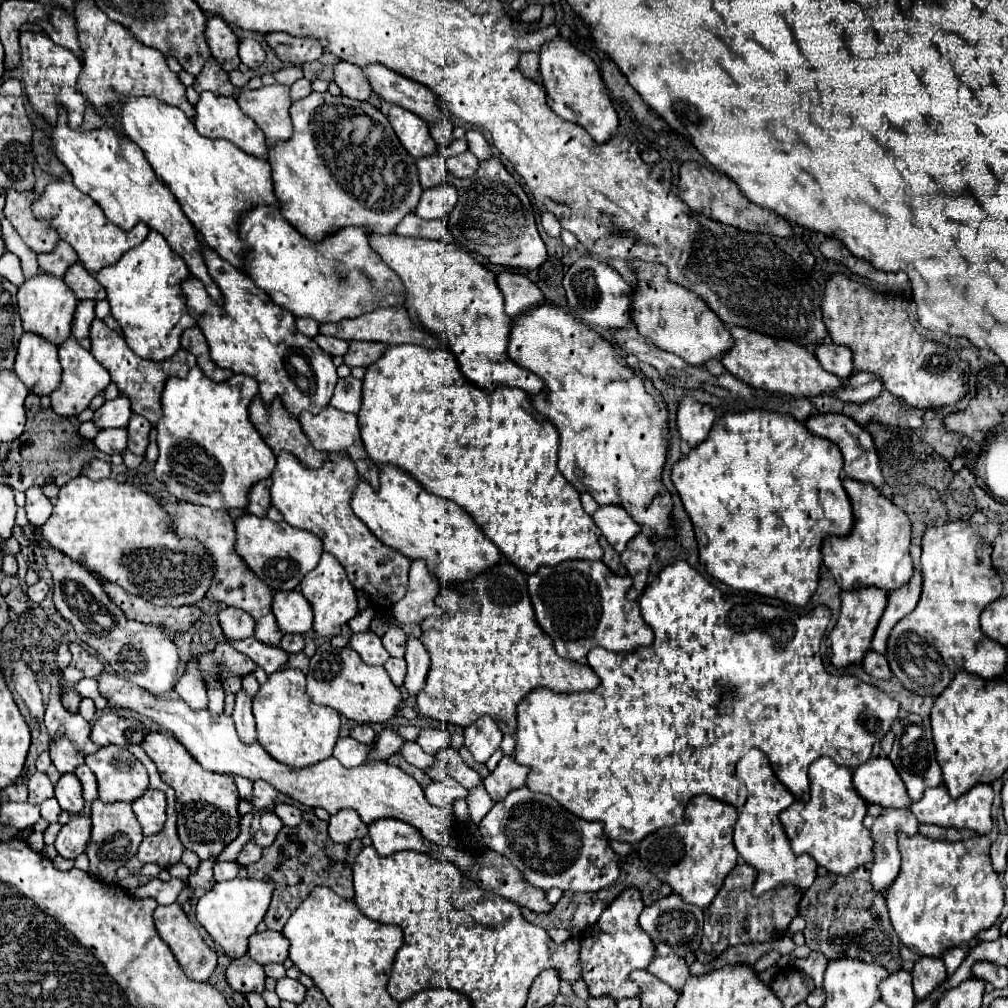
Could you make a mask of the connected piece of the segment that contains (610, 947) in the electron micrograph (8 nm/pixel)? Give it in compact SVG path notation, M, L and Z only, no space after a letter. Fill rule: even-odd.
M629 888L605 908L605 912L599 916L597 924L585 930L587 936L581 938L581 966L583 966L583 980L591 992L591 996L611 996L615 1000L621 998L633 998L640 995L640 989L636 983L629 980L629 974L635 968L647 968L649 962L655 956L655 948L641 932L641 926L638 923L641 908L643 908L641 892L637 888ZM591 930L605 930L605 932L593 932Z

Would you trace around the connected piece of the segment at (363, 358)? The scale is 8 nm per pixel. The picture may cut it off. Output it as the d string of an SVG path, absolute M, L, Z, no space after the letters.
M353 340L353 342L349 342L349 352L343 358L349 368L353 368L353 366L365 368L365 366L373 364L385 350L387 350L387 344L381 344L381 342Z

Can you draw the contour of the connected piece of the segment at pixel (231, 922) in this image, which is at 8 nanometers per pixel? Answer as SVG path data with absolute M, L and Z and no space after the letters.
M235 878L229 882L217 882L207 890L195 908L197 922L211 934L211 938L223 948L229 958L239 958L247 952L247 938L257 930L257 924L263 920L273 894L271 882Z

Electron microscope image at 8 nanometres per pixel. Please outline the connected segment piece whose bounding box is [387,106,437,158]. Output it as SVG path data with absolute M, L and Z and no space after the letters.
M391 106L387 118L389 118L397 138L401 140L403 148L411 156L423 158L437 150L437 142L429 134L429 124L423 118L419 118L417 114L413 114L401 106Z

